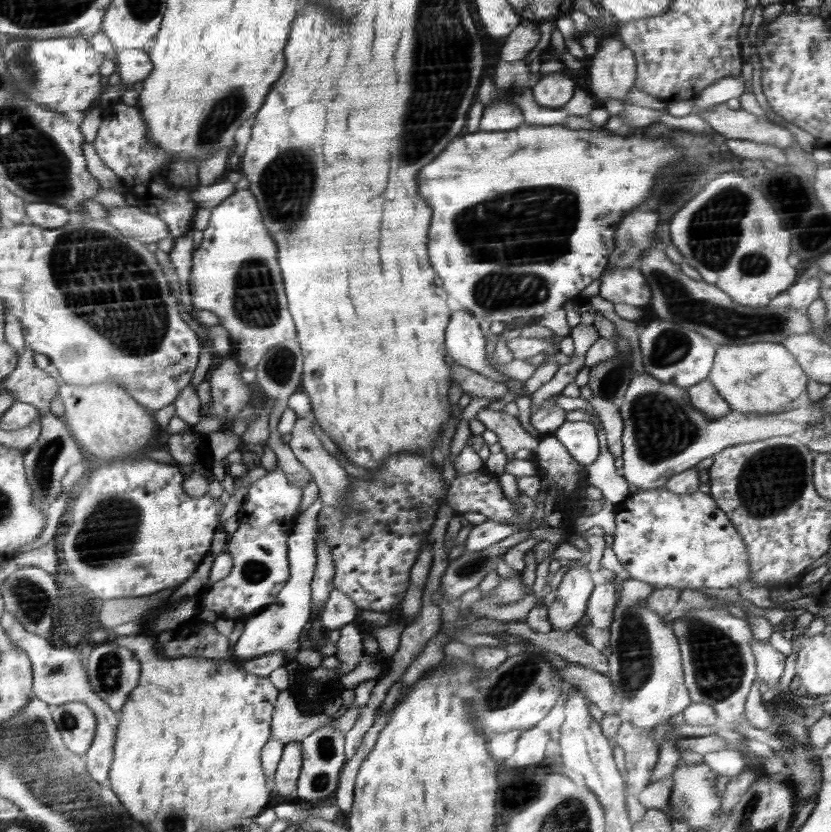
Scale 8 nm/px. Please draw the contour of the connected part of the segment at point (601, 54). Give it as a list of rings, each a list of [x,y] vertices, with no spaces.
[[[611,37],[602,40],[592,56],[590,84],[595,98],[603,102],[616,98],[628,104],[628,93],[636,85],[637,78],[637,60],[633,50],[618,38]]]

